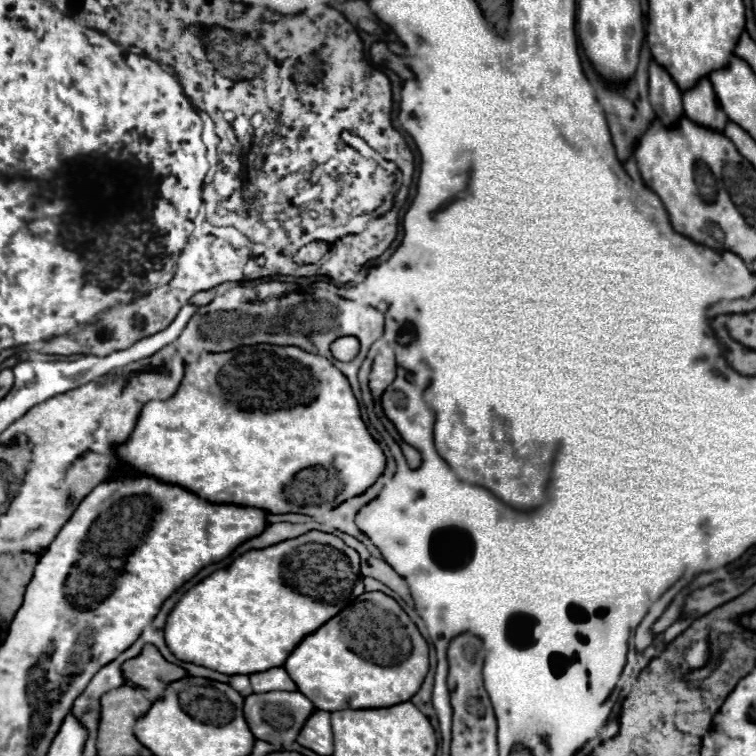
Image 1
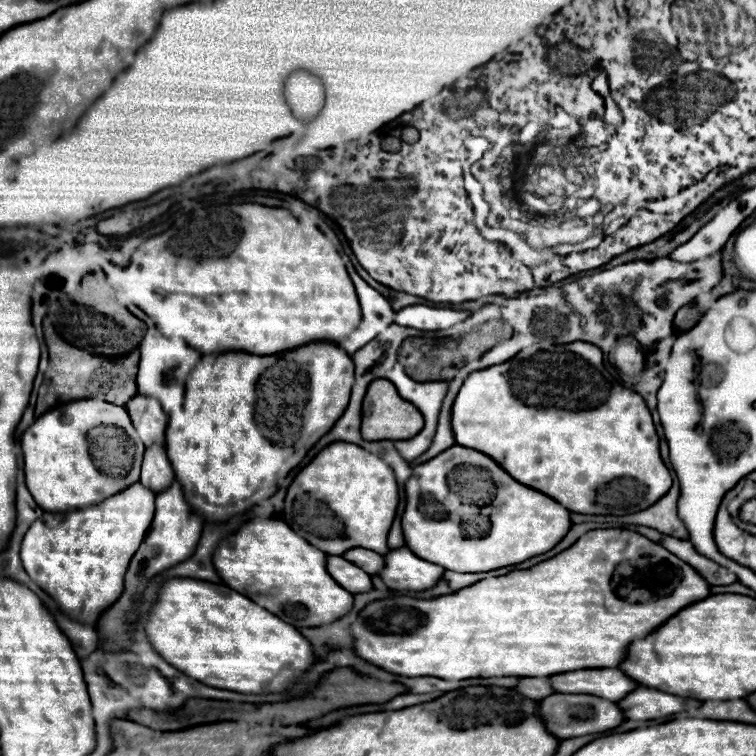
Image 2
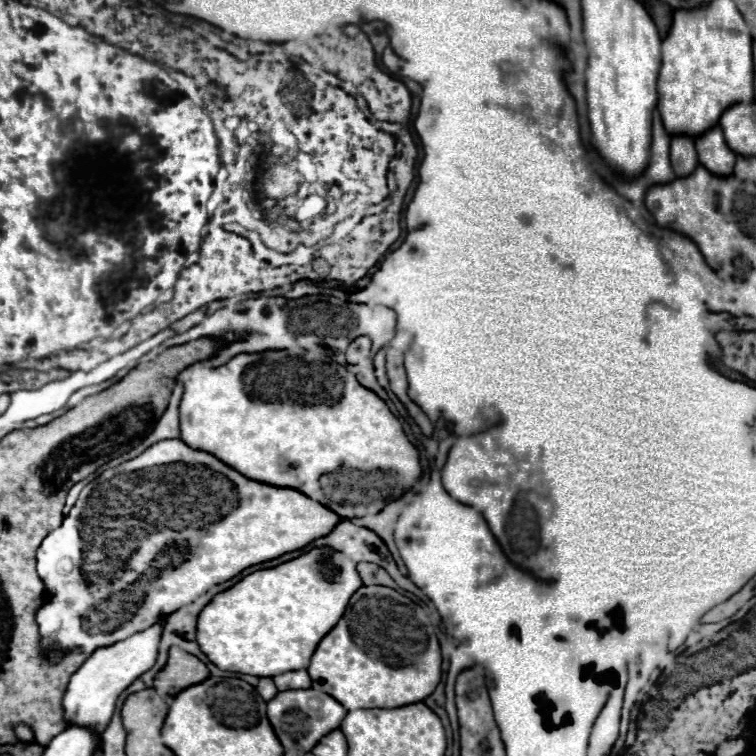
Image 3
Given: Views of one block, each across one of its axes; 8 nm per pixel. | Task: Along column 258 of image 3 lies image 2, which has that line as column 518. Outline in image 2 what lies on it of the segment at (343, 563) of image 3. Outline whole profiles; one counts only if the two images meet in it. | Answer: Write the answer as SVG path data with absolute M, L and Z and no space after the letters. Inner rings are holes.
M590 530L580 536L570 548L544 560L528 570L514 570L506 576L486 578L458 592L438 596L432 600L416 600L408 596L394 596L368 602L364 610L352 620L354 650L356 656L368 664L378 666L384 672L400 674L408 678L434 676L442 680L466 680L466 678L494 678L494 676L548 676L564 670L582 668L614 668L622 662L630 642L650 634L678 610L710 596L710 586L660 544L628 530ZM655 560L666 560L680 568L680 582L666 597L653 597L647 602L630 604L612 594L610 578L612 570L620 562L631 561L639 568L655 565Z

